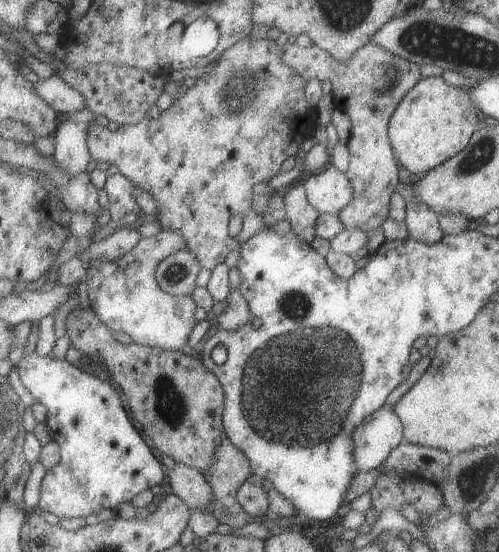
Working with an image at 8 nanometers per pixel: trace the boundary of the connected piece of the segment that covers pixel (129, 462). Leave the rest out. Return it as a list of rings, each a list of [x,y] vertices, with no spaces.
[[[38,352],[24,354],[17,366],[24,385],[33,395],[35,402],[47,407],[46,422],[52,430],[54,440],[60,442],[63,450],[62,464],[54,466],[44,481],[41,512],[55,513],[60,519],[88,518],[104,510],[116,510],[124,502],[132,502],[138,494],[168,481],[169,471],[160,462],[156,452],[150,448],[142,432],[136,428],[122,394],[113,380],[104,380],[84,372],[70,360],[55,358],[52,354],[40,356]]]

